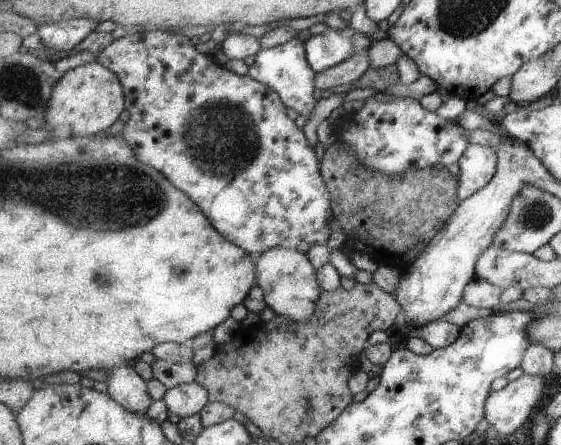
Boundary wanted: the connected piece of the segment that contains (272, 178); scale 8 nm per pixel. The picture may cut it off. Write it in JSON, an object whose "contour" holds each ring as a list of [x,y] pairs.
{"contour":[[[146,28],[143,32],[133,33],[125,37],[121,37],[120,39],[115,39],[108,47],[105,47],[102,50],[97,57],[97,62],[103,64],[103,66],[109,67],[113,72],[116,72],[122,82],[122,85],[124,86],[126,110],[130,113],[130,118],[124,125],[122,125],[120,131],[123,132],[126,141],[132,146],[132,149],[136,152],[136,155],[140,161],[155,167],[157,170],[160,170],[177,188],[185,191],[202,208],[204,213],[210,217],[213,226],[216,227],[216,229],[220,231],[226,239],[229,239],[232,243],[237,243],[241,248],[244,248],[246,251],[249,251],[251,254],[255,254],[256,256],[259,256],[275,247],[295,249],[307,254],[312,249],[312,246],[326,245],[327,242],[329,242],[329,238],[331,238],[331,223],[332,221],[335,221],[335,218],[332,207],[332,194],[330,193],[329,187],[326,185],[325,179],[323,178],[321,162],[317,160],[317,154],[315,154],[314,147],[309,145],[309,138],[305,136],[303,129],[299,128],[299,126],[295,124],[294,120],[289,118],[289,112],[287,112],[288,106],[284,103],[281,95],[276,90],[273,90],[272,87],[268,87],[265,83],[255,80],[249,74],[239,75],[235,74],[235,72],[231,72],[231,70],[227,70],[227,68],[223,65],[223,61],[221,61],[220,58],[214,53],[202,54],[199,50],[197,50],[197,48],[195,48],[195,46],[193,46],[193,42],[191,42],[186,35],[183,35],[180,32],[175,34],[175,32],[167,29],[153,30]]]}

